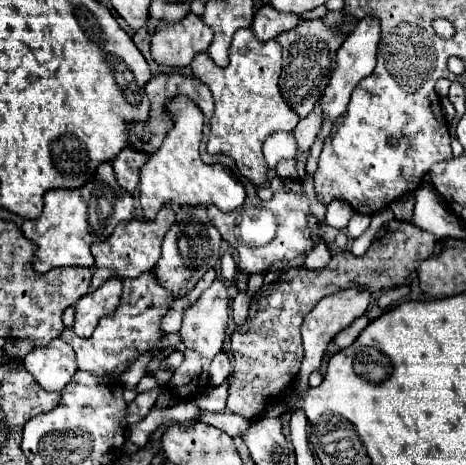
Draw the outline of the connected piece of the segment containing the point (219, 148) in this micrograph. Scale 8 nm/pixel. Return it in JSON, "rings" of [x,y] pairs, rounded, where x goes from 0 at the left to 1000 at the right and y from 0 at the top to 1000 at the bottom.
{"rings":[[[511,65],[494,99],[494,138],[468,146],[455,125],[433,112],[412,129],[412,155],[421,168],[446,181],[459,206],[459,249],[451,258],[455,280],[446,297],[446,331],[498,335],[511,366],[545,396],[567,400],[571,391],[571,348],[562,335],[562,305],[588,284],[627,284],[639,267],[639,249],[609,219],[597,168],[601,168],[601,99],[592,86],[558,90],[545,82],[541,65]]]}

